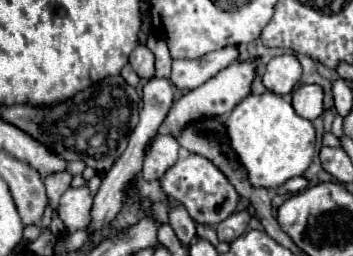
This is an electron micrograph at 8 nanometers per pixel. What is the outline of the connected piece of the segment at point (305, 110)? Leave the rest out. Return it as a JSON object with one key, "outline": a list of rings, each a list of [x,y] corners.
{"outline":[[[300,85],[292,93],[292,107],[300,117],[314,121],[324,111],[322,99],[324,99],[322,87],[318,87],[318,85]]]}

